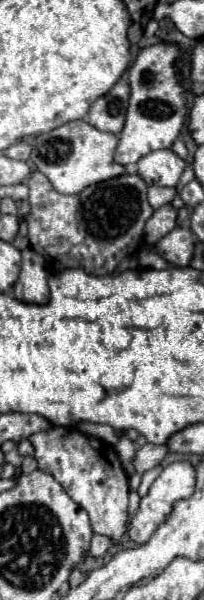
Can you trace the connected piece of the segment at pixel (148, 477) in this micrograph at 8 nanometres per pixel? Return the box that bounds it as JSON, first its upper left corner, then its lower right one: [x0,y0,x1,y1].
[137,467,163,497]

